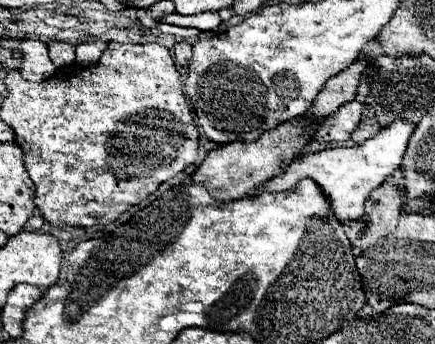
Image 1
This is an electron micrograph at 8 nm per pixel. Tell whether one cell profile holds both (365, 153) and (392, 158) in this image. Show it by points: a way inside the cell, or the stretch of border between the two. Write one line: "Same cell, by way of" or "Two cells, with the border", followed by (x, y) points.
Same cell, by way of (379, 157)

